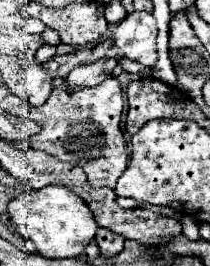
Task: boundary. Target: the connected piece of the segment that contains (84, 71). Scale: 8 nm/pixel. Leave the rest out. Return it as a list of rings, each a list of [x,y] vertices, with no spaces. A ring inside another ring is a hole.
[[[102,57],[96,63],[74,67],[70,75],[66,77],[66,81],[70,81],[70,85],[76,85],[76,87],[92,87],[92,85],[102,83],[104,75],[112,73],[114,67],[116,67],[116,59]]]

